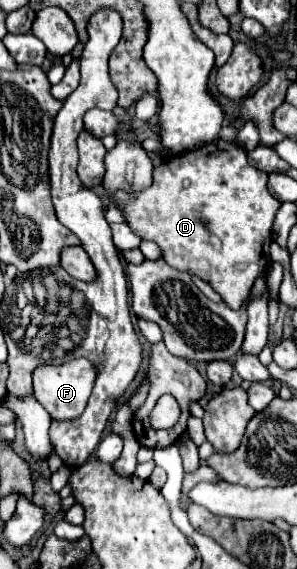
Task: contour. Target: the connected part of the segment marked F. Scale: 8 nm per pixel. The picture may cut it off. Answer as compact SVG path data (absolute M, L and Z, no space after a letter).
M75 359L65 365L43 365L33 373L33 389L35 399L45 407L45 411L61 421L61 419L75 419L83 413L87 399L91 395L95 381L95 367L87 359Z

